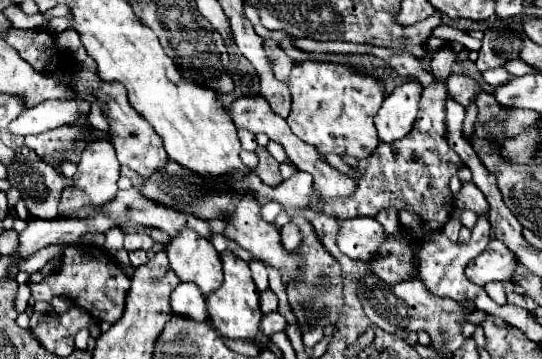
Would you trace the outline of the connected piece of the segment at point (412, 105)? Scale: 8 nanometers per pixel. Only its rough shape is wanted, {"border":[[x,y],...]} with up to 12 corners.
{"border":[[422,86],[392,90],[376,114],[382,142],[410,132]]}

